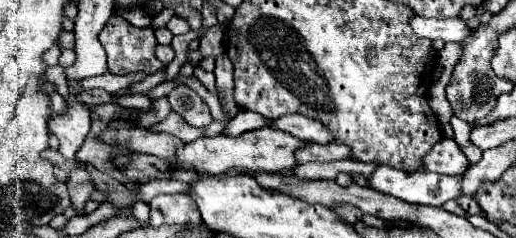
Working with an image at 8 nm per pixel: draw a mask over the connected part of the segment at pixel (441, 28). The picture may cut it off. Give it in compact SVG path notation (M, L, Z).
M411 17L409 27L419 37L427 39L443 39L443 41L465 41L465 37L471 33L461 17L455 19L425 19L425 17Z

